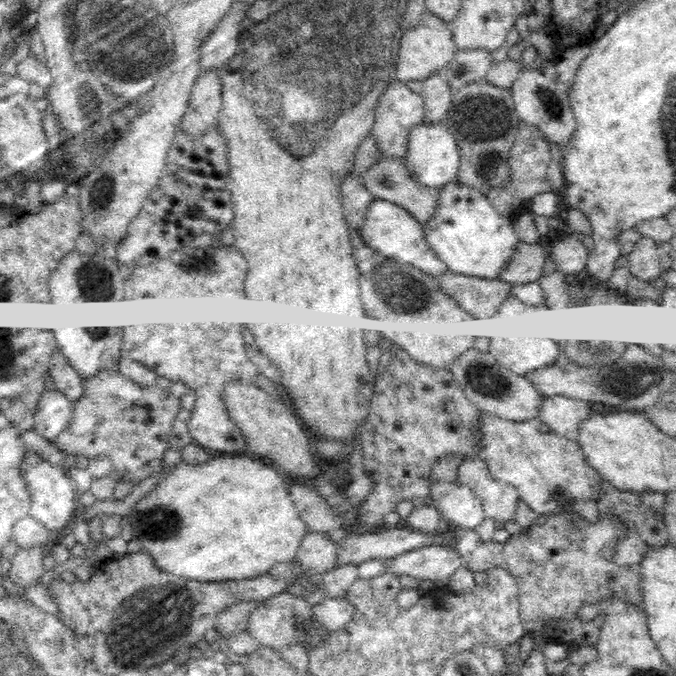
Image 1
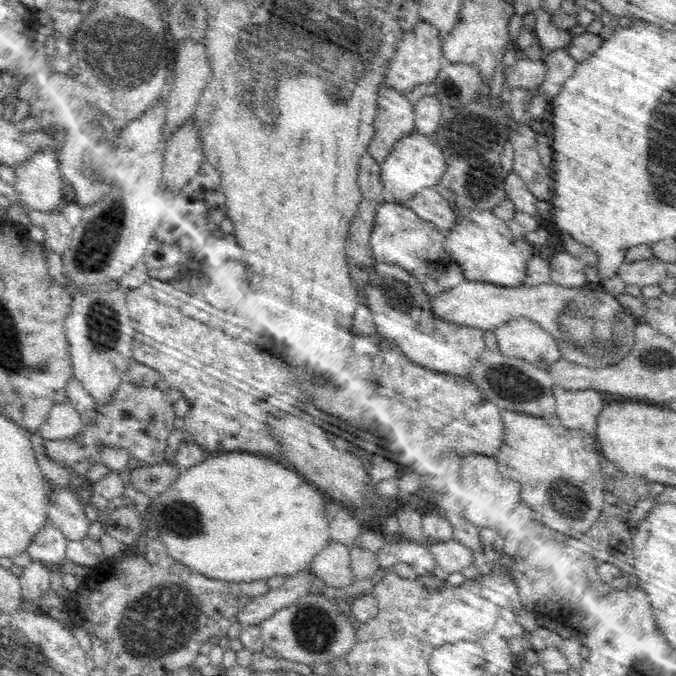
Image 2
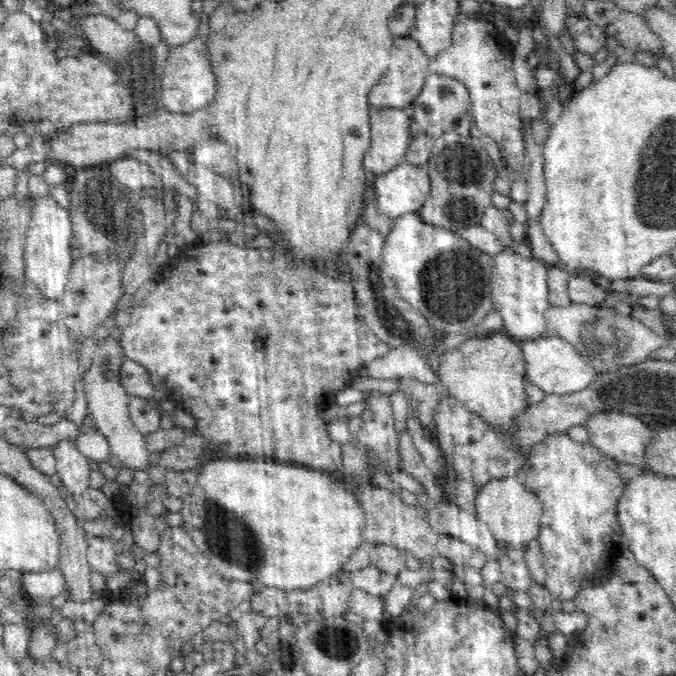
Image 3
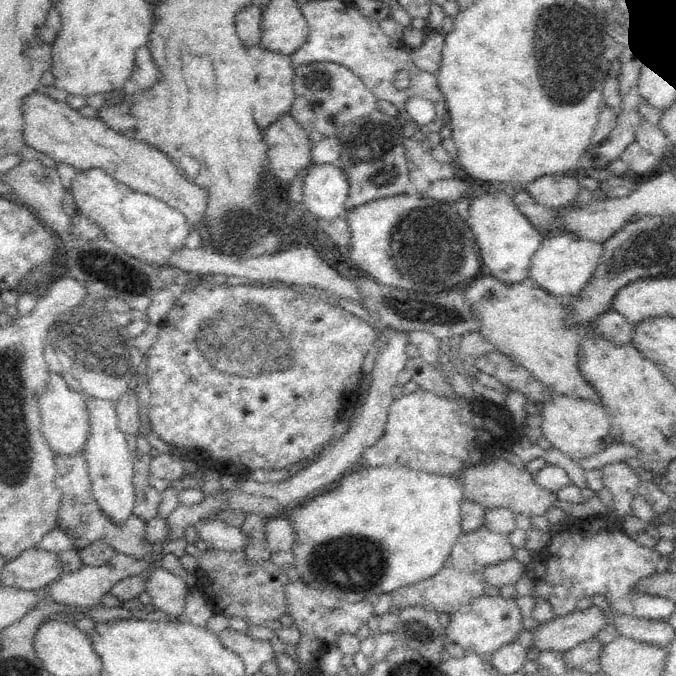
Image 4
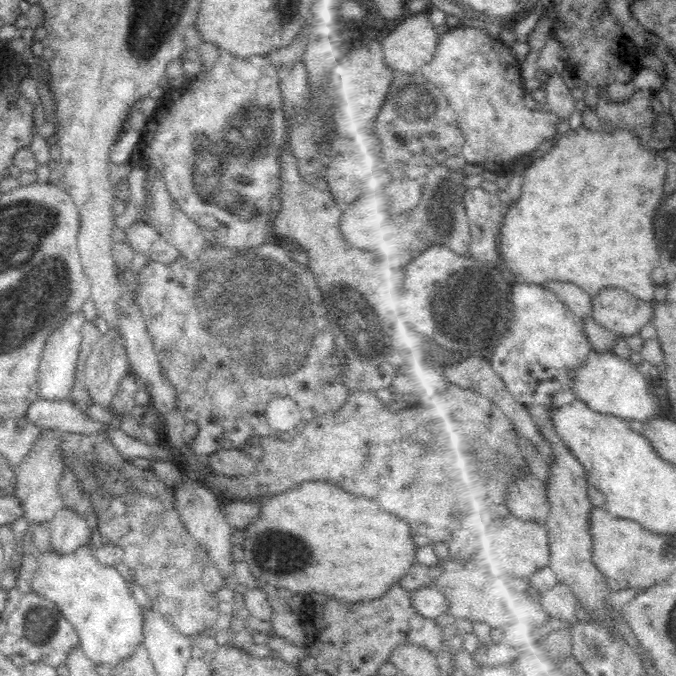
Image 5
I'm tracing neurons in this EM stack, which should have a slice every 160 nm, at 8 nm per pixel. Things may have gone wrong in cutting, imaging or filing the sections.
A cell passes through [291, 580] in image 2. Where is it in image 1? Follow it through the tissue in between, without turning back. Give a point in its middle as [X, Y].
[236, 619]

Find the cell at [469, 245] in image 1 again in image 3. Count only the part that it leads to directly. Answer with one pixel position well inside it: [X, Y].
[520, 293]

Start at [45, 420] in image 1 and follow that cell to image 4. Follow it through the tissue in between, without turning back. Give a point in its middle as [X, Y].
[168, 591]

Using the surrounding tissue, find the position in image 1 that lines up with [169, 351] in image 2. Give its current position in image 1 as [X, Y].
[165, 357]

